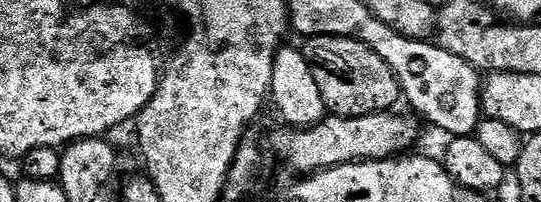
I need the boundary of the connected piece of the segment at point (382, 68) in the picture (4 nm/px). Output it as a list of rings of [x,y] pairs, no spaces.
[[[314,36],[304,41],[303,51],[313,68],[326,109],[335,116],[370,116],[398,107],[403,97],[397,75],[361,40],[349,36]]]

